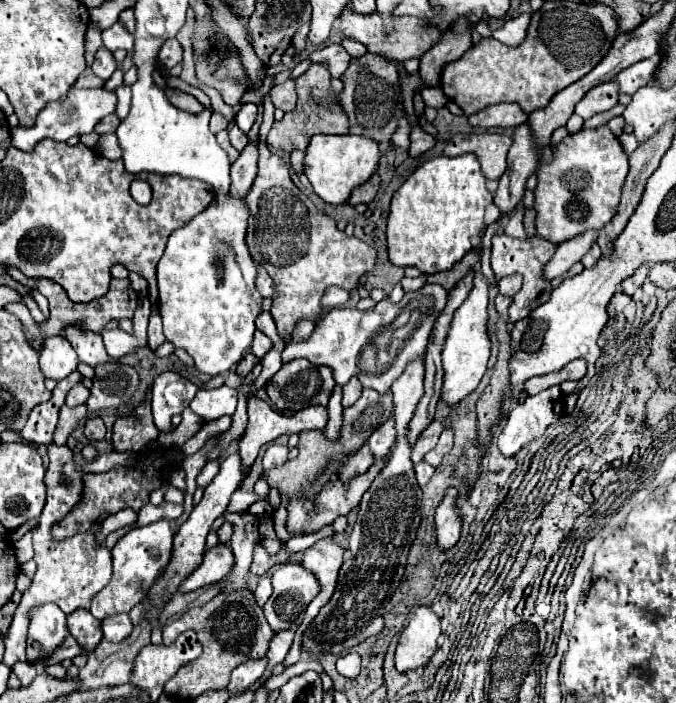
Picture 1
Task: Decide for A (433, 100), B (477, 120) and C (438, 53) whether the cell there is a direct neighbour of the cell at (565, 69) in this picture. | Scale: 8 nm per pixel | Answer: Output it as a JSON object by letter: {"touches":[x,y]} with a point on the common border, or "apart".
{"A":{"touches":[444,93]},"B":{"touches":[501,103]},"C":{"touches":[451,63]}}

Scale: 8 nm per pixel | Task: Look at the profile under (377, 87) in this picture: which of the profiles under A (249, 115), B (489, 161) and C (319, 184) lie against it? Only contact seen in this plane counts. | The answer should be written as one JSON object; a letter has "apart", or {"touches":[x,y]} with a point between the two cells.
{"A":"apart","B":"apart","C":{"touches":[366,137]}}

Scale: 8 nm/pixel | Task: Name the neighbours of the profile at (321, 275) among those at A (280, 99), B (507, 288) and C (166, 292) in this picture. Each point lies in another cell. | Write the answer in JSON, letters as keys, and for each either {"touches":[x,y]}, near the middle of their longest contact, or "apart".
{"A":{"touches":[272,100]},"B":"apart","C":{"touches":[245,232]}}

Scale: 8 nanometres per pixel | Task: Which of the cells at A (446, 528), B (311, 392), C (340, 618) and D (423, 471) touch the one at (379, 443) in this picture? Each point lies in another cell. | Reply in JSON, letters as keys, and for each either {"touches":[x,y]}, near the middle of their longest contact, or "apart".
{"A":"apart","B":"apart","C":{"touches":[395,437]},"D":"apart"}

